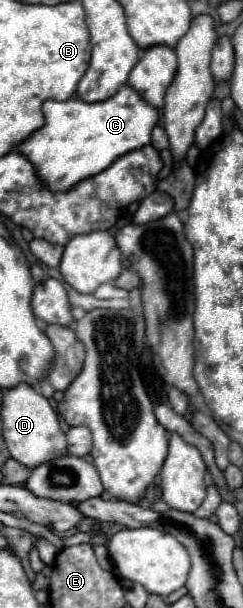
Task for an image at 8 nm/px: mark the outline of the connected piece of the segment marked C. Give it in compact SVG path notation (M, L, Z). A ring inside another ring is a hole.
M123 85L113 97L109 97L105 101L97 101L97 103L87 103L87 101L81 101L79 97L73 97L67 101L49 99L43 103L43 115L45 115L45 125L39 131L35 131L27 141L23 141L17 147L17 151L27 155L27 159L37 167L41 181L49 189L55 189L55 191L71 189L71 185L75 185L75 181L81 181L83 177L93 177L95 173L101 173L103 169L107 169L107 165L111 165L123 153L141 149L143 145L149 145L151 131L159 121L159 109L151 107L141 97L141 93L137 93L131 85Z

